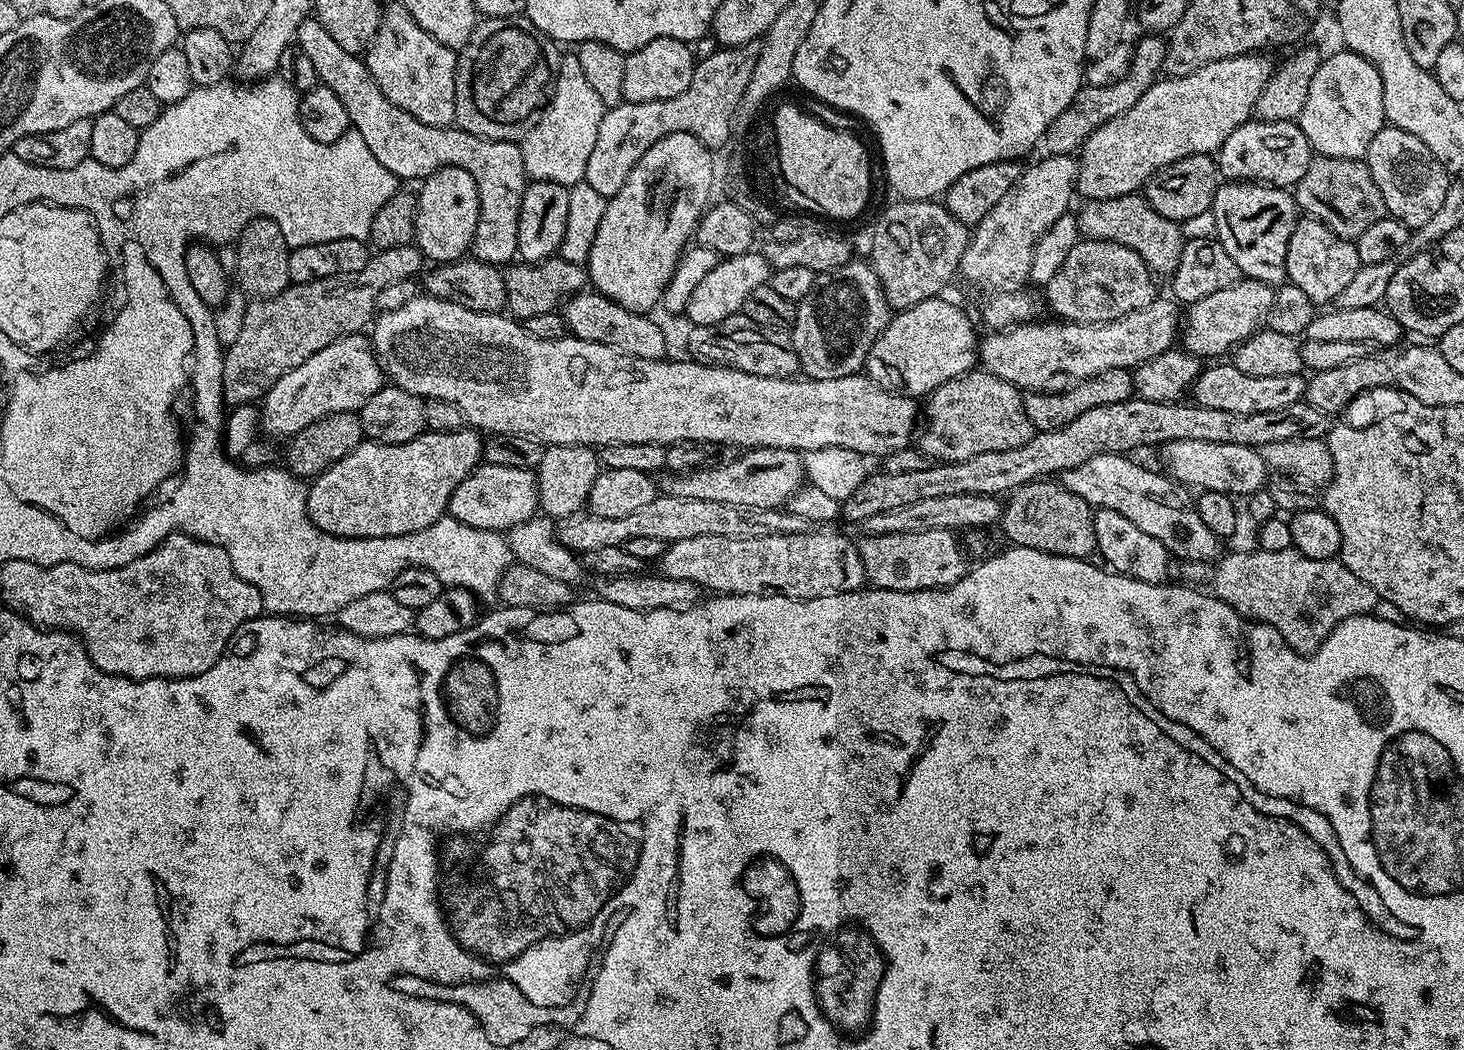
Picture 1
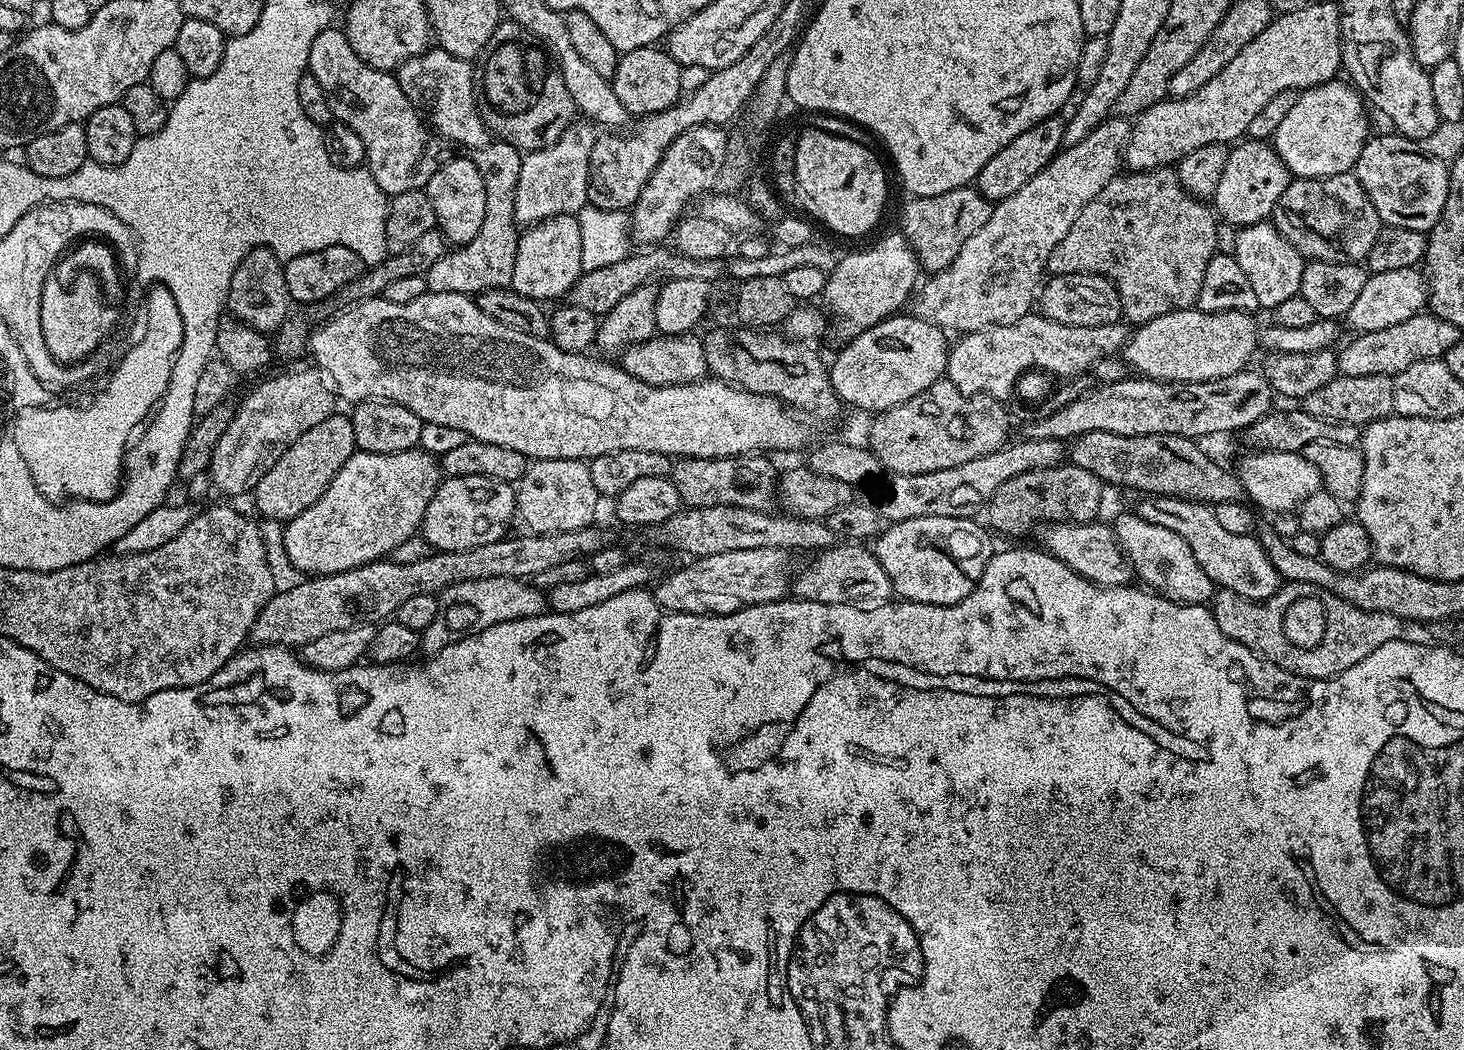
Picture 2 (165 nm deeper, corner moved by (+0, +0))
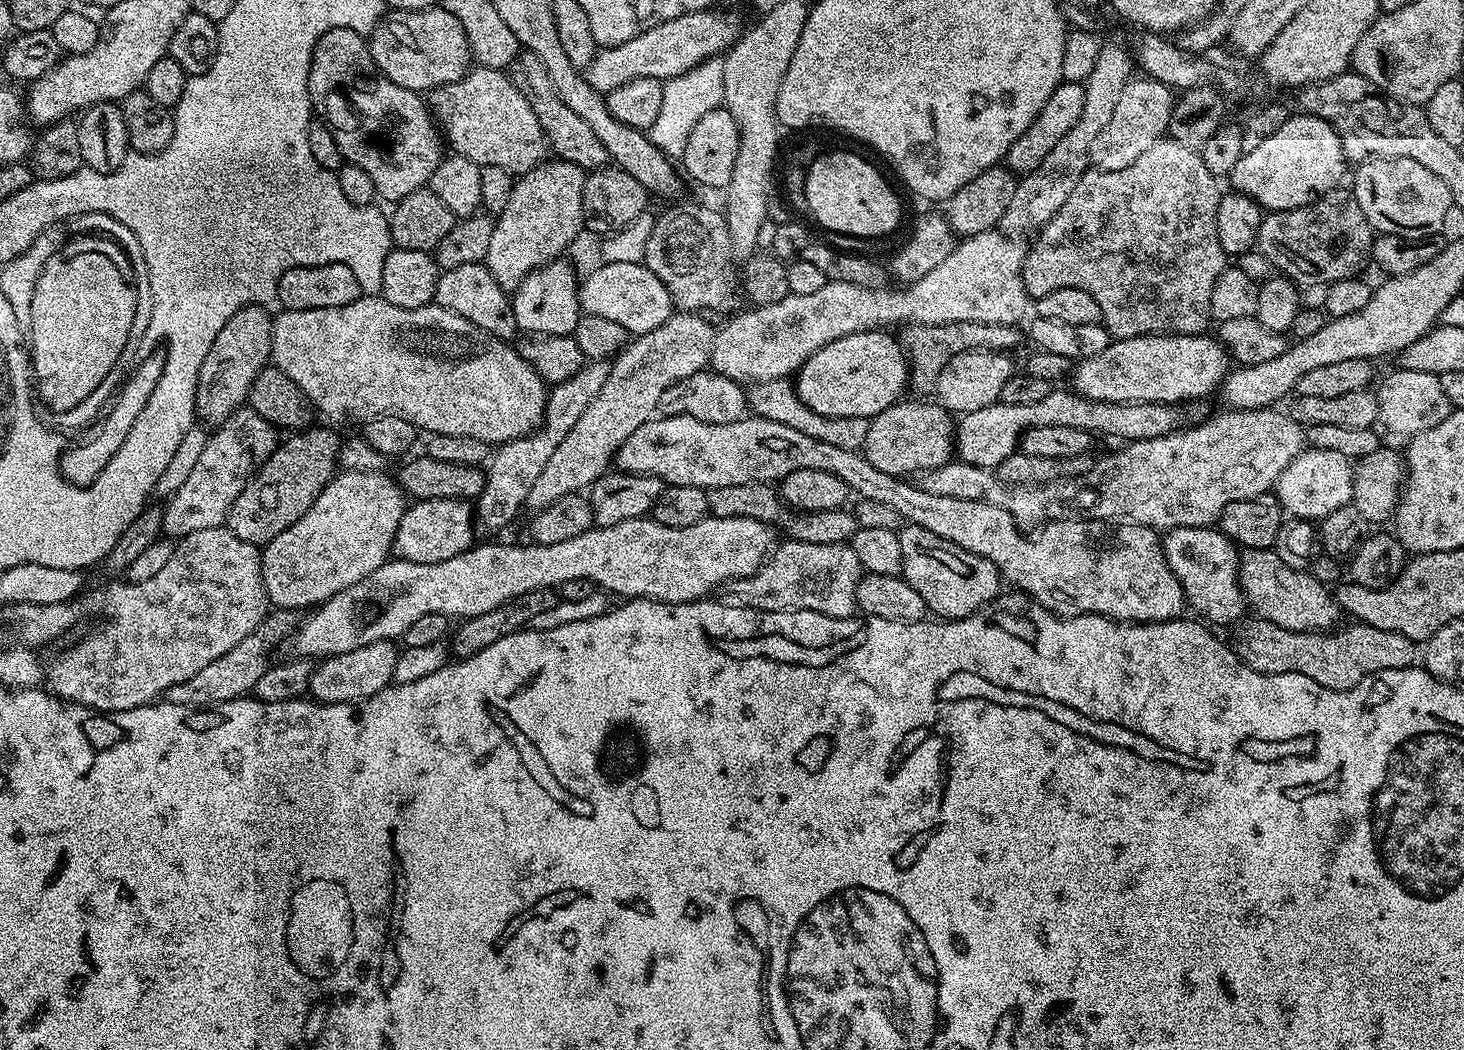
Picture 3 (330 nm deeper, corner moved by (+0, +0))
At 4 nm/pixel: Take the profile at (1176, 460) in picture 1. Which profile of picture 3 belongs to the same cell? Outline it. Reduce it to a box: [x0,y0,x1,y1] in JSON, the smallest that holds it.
[1274,447,1353,522]

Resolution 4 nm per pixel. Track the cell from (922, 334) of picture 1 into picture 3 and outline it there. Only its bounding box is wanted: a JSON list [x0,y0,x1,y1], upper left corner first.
[795,331,910,418]

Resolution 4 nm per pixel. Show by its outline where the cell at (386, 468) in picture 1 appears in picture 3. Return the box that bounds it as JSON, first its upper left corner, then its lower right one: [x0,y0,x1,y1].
[260,471,406,610]

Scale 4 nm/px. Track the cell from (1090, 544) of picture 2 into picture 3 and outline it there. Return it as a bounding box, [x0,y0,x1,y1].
[614,414,1186,624]

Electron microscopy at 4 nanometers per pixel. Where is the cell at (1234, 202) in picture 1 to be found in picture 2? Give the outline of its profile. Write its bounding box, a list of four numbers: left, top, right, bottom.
[1236,222,1306,310]

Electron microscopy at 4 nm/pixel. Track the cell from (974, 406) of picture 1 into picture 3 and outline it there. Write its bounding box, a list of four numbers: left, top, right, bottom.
[862,398,956,478]

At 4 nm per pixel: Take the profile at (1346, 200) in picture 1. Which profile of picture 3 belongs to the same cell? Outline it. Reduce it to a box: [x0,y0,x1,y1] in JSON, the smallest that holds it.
[1256,186,1374,286]

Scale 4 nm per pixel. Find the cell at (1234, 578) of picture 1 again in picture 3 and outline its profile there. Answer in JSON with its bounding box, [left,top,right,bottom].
[1231,618,1418,690]

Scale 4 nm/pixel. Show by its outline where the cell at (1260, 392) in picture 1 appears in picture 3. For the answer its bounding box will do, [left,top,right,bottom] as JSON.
[954,390,1210,468]

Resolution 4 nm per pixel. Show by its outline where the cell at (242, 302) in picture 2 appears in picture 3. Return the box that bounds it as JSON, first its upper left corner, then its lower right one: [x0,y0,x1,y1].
[195,304,273,426]

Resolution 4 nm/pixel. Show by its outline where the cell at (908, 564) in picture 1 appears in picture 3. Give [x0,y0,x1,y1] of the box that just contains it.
[899,523,1002,620]

